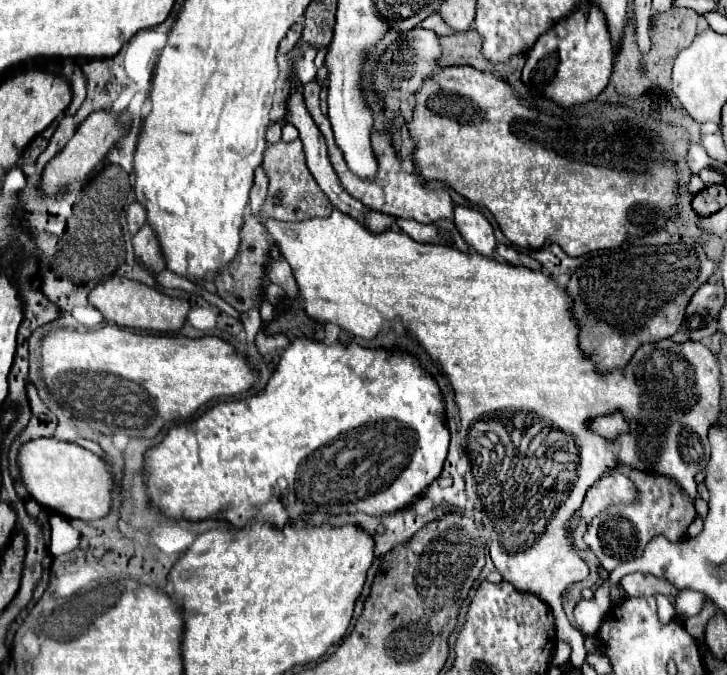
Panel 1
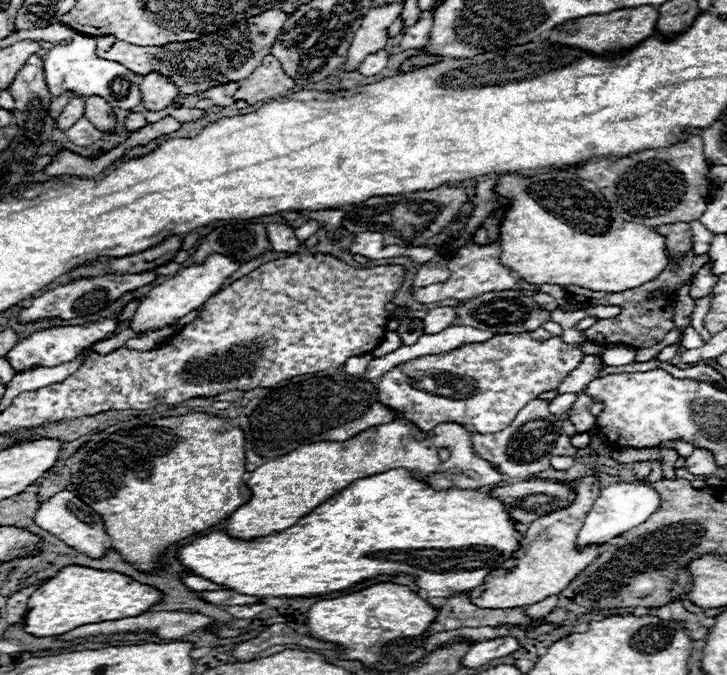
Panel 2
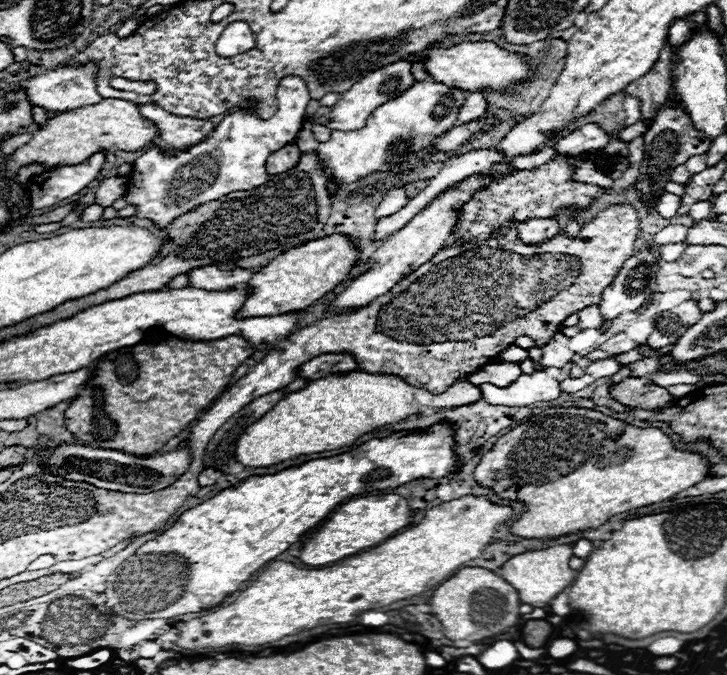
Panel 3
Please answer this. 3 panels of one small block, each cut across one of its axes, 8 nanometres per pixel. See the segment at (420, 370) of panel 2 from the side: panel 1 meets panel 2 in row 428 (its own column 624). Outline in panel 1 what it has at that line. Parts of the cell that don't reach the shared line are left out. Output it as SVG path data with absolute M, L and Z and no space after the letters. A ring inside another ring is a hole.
M614 412L612 416L600 416L590 424L592 432L598 432L600 436L608 436L608 440L614 440L620 432L628 432L628 424L624 422L624 416L620 412ZM616 468L588 490L580 514L586 522L590 522L592 516L602 512L610 504L630 504L632 500L636 500L636 488L632 486L628 472L624 468Z

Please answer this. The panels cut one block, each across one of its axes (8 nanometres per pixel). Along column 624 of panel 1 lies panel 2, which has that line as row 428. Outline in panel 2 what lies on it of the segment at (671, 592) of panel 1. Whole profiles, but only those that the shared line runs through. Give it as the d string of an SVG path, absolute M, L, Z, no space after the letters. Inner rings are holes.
M578 392L578 400L576 404L572 406L570 410L570 420L572 424L576 426L576 434L582 434L582 432L590 432L594 428L594 420L596 416L590 412L590 406L594 402L590 402L590 398L584 394L584 392Z

